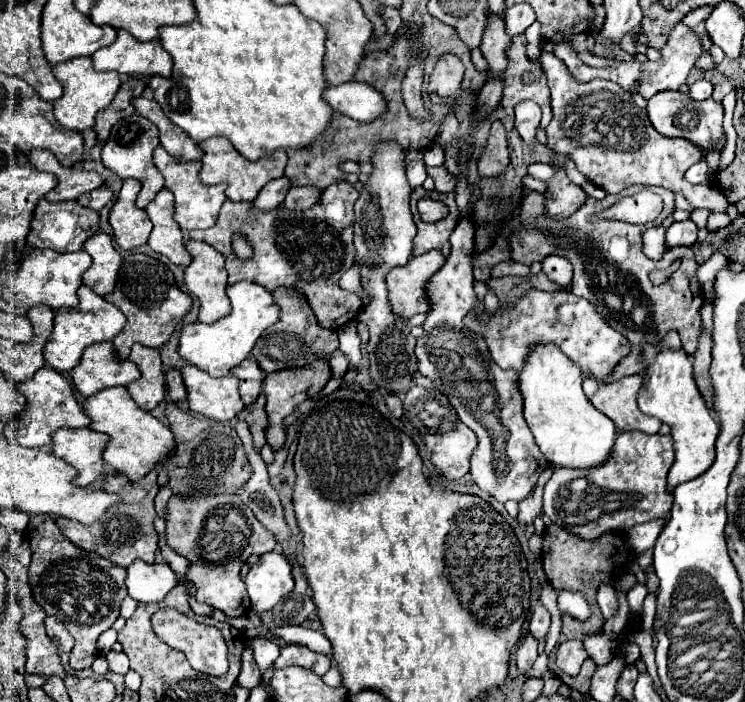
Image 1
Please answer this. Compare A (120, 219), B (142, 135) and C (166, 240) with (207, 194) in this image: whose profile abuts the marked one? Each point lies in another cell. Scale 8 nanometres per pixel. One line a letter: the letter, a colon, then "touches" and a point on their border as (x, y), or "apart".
A: apart
B: touches (157, 167)
C: touches (173, 208)

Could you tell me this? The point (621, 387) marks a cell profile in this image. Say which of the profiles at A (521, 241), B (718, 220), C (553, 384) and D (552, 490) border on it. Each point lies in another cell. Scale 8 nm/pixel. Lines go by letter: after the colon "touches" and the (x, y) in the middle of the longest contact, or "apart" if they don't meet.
A: touches (625, 376)
B: apart
C: touches (603, 413)
D: touches (638, 430)

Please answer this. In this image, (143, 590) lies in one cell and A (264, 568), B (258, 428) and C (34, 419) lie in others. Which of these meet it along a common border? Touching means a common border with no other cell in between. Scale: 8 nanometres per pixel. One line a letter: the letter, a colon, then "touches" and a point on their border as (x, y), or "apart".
A: apart
B: apart
C: apart

